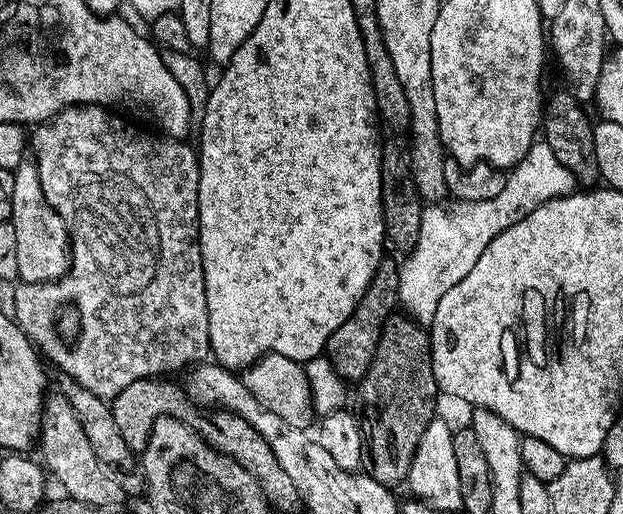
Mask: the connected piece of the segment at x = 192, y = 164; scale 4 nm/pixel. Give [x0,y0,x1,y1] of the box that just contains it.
[30,105,210,401]

